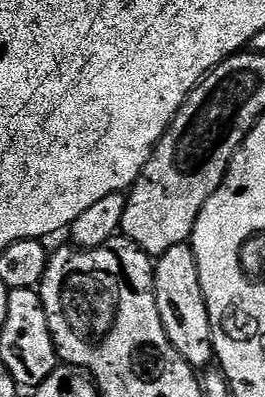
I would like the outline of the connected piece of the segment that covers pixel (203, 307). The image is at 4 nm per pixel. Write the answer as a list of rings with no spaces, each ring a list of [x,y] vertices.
[[[180,243],[156,260],[153,269],[153,290],[157,293],[159,317],[163,321],[163,329],[167,329],[167,337],[171,345],[194,369],[208,368],[214,362],[213,330],[207,313],[207,305],[203,297],[203,289],[199,285],[199,269],[195,261],[195,253],[189,243]]]

